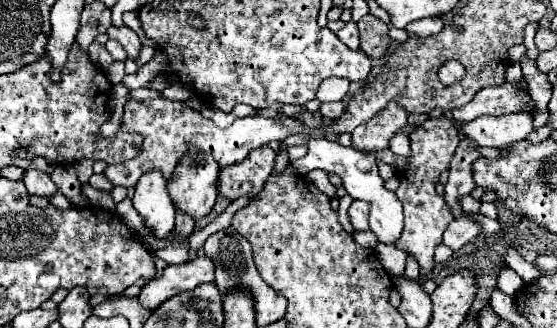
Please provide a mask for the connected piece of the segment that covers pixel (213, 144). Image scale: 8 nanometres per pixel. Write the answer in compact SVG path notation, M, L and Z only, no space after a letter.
M157 97L151 101L127 101L121 125L127 131L137 131L143 135L141 151L131 161L107 165L103 175L113 183L113 187L127 187L127 189L133 189L143 173L149 173L155 169L161 171L163 177L169 181L177 165L181 163L181 159L189 153L189 145L193 141L197 141L197 153L195 153L197 161L203 161L207 155L211 155L215 163L223 169L243 161L247 153L253 151L255 147L263 147L271 141L281 141L287 135L291 135L291 133L283 133L283 129L279 129L279 125L273 119L265 119L259 115L239 117L233 121L231 127L219 129L211 119L205 119L199 111L187 107L181 101L169 101L163 97Z

